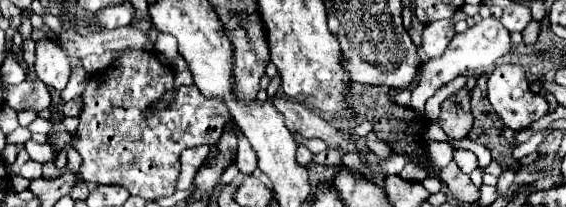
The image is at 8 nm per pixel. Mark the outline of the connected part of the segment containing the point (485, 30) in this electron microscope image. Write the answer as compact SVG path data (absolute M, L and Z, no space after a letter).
M483 19L483 21L479 21L475 27L469 27L465 33L455 35L441 57L429 59L427 63L421 65L419 81L417 81L417 85L413 87L411 107L413 107L415 111L423 111L425 101L427 101L429 97L433 97L439 87L443 87L445 83L449 83L451 79L455 79L457 75L489 69L491 65L495 65L495 61L497 61L501 55L505 55L505 53L509 51L509 47L511 47L511 41L509 41L507 29L501 25L501 21L495 21L495 19Z

